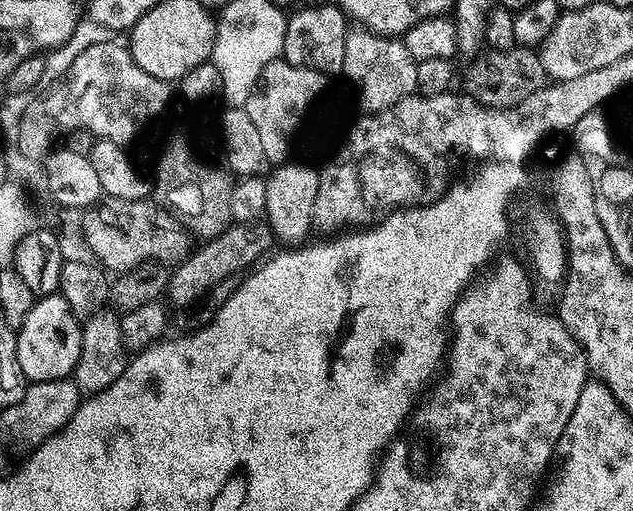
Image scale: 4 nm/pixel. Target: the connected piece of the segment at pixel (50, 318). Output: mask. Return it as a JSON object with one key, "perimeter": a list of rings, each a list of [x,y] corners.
{"perimeter":[[[60,293],[38,297],[31,312],[27,312],[27,320],[23,320],[23,324],[16,331],[17,359],[22,379],[42,382],[70,377],[79,360],[81,328],[82,323],[71,312],[71,304],[67,304],[67,300]]]}

